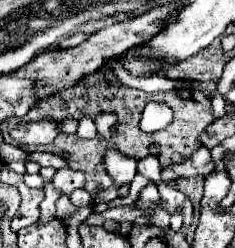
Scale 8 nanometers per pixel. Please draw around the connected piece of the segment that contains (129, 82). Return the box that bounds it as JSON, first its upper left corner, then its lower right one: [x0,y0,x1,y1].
[105,58,177,94]

